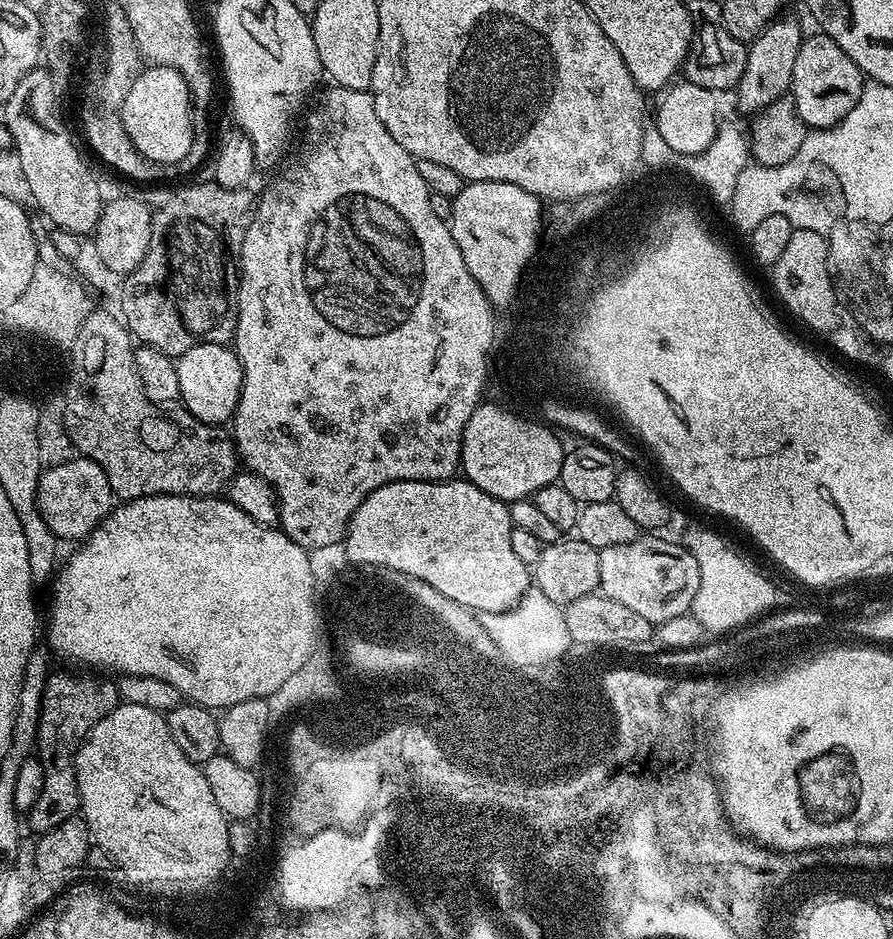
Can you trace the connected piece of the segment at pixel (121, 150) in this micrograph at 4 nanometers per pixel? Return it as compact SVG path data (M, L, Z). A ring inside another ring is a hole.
M112 2L104 16L104 40L108 43L108 61L104 64L104 73L80 108L80 124L84 127L84 136L93 154L102 163L109 164L114 171L132 180L152 182L158 162L146 158L136 149L122 122L122 102L126 102L126 93L130 91L130 86L134 86L142 71L142 57L138 42L134 42L134 30L130 30L130 22L118 2Z

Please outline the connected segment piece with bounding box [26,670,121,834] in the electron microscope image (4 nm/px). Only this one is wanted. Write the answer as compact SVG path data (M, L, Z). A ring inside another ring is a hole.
M72 670L76 672L53 671L48 677L44 696L41 699L41 717L38 718L35 751L44 767L44 785L32 809L26 812L28 824L43 834L62 826L80 811L80 795L76 781L76 751L79 750L88 731L106 714L110 714L121 703L116 693L116 685L110 679L95 676L92 670Z

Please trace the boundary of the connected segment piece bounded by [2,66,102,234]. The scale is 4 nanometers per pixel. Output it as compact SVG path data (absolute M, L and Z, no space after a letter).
M37 66L18 82L14 94L2 106L2 123L12 136L14 153L21 160L22 171L30 184L30 194L57 229L77 234L92 234L102 209L100 184L88 169L78 145L72 141L60 117L60 93L54 78L44 66Z

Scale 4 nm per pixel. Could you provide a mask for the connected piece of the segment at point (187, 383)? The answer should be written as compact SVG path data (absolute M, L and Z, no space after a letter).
M199 344L186 350L176 360L180 400L186 411L203 424L223 425L236 413L242 390L242 366L228 344Z

